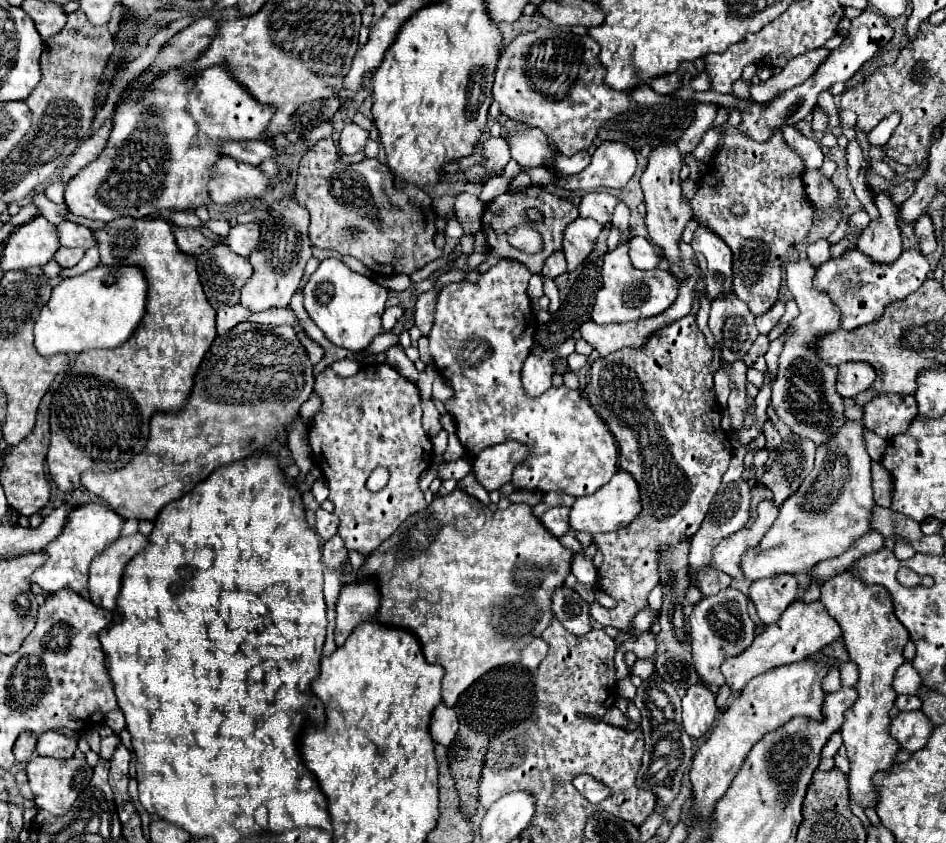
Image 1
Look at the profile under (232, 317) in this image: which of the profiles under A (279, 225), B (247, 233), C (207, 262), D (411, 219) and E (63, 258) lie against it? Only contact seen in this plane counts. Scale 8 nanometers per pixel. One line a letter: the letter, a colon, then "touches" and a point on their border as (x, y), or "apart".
A: touches (246, 308)
B: apart
C: touches (227, 304)
D: apart
E: apart

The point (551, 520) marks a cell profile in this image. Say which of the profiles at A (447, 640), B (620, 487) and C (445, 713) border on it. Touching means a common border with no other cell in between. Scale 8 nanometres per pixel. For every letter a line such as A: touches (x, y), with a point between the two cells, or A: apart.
A: touches (546, 528)
B: touches (568, 518)
C: apart

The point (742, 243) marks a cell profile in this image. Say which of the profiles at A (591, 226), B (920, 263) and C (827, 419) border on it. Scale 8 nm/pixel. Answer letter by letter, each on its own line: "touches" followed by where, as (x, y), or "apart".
A: apart
B: apart
C: touches (784, 264)

